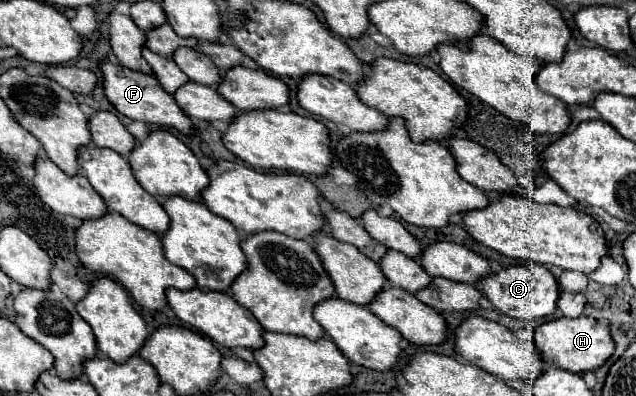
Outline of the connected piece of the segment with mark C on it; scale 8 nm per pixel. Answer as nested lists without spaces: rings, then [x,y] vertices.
[[[524,263],[524,265],[510,265],[500,269],[498,273],[490,273],[478,281],[480,291],[484,297],[504,315],[516,319],[538,319],[544,315],[552,315],[556,309],[558,299],[558,283],[554,275],[538,263]]]

